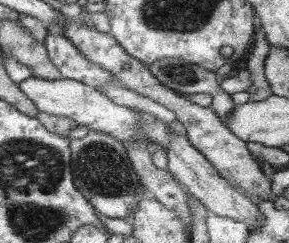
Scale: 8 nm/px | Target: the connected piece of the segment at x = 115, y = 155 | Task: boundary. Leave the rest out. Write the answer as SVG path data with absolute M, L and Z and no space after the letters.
M92 129L85 137L71 140L72 172L76 186L85 194L98 212L112 218L125 218L140 202L137 190L142 186L133 166L126 144L119 138Z

